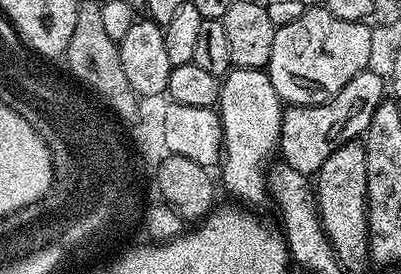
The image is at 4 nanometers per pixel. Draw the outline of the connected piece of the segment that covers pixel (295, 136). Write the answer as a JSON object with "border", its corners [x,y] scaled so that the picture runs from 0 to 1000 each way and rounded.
{"border":[[[908,255],[808,380],[748,380],[706,398],[706,493],[701,500],[703,595],[731,606],[753,642],[783,646],[820,562],[855,522],[893,511],[930,445],[940,387],[960,361],[960,292],[928,255]]]}

